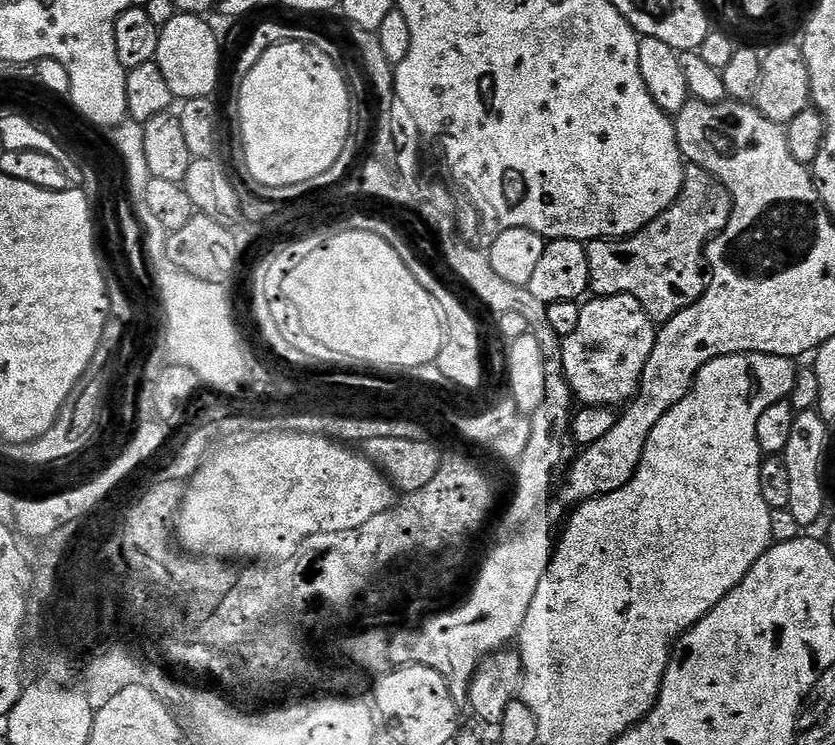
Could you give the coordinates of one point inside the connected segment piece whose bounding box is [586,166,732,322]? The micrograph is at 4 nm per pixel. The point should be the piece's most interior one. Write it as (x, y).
(663, 267)

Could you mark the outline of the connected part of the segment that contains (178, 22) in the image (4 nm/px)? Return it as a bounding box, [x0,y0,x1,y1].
[156,12,220,102]

